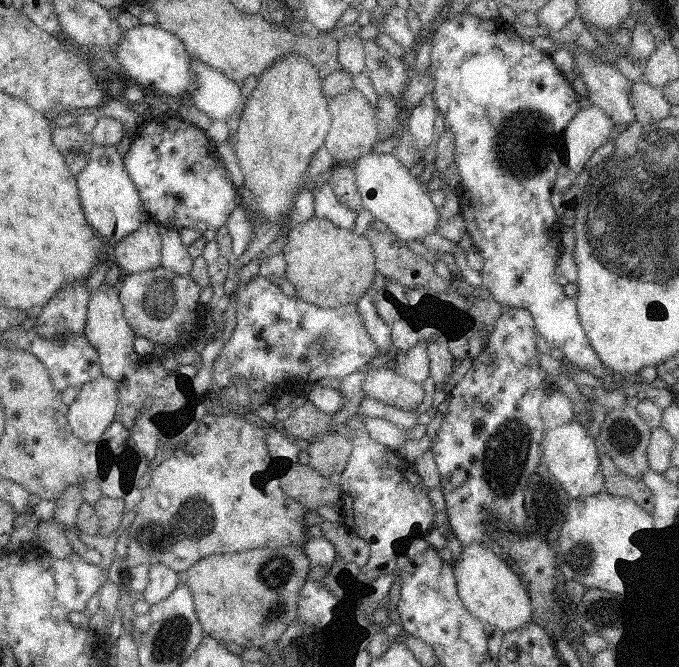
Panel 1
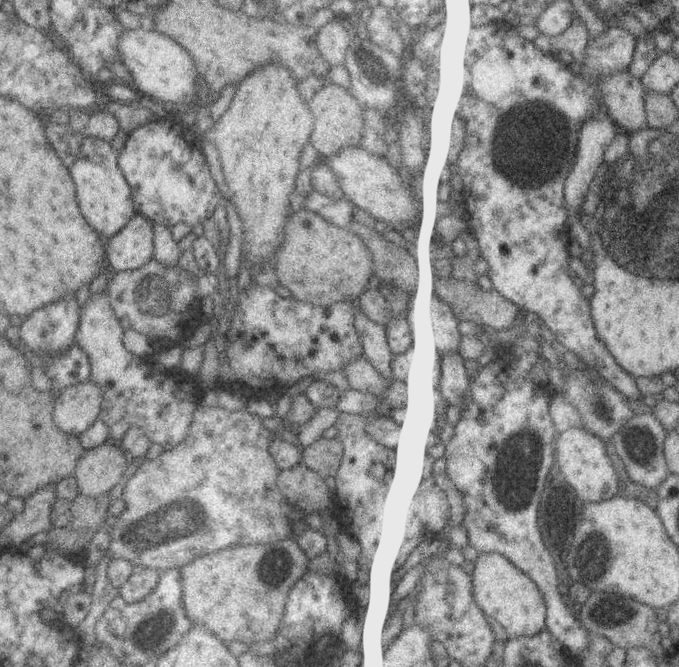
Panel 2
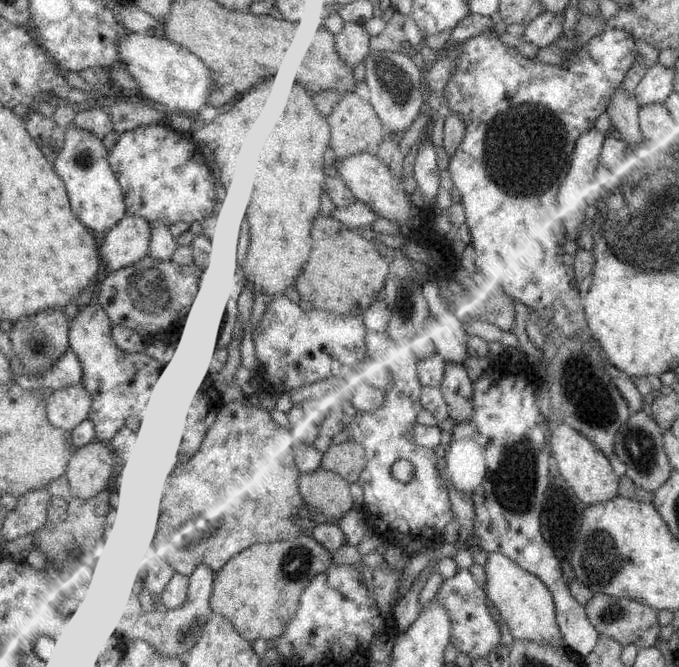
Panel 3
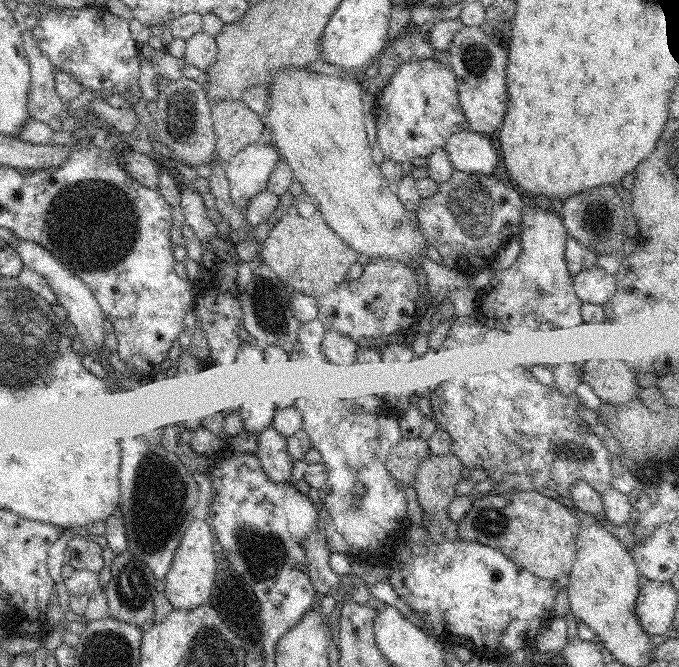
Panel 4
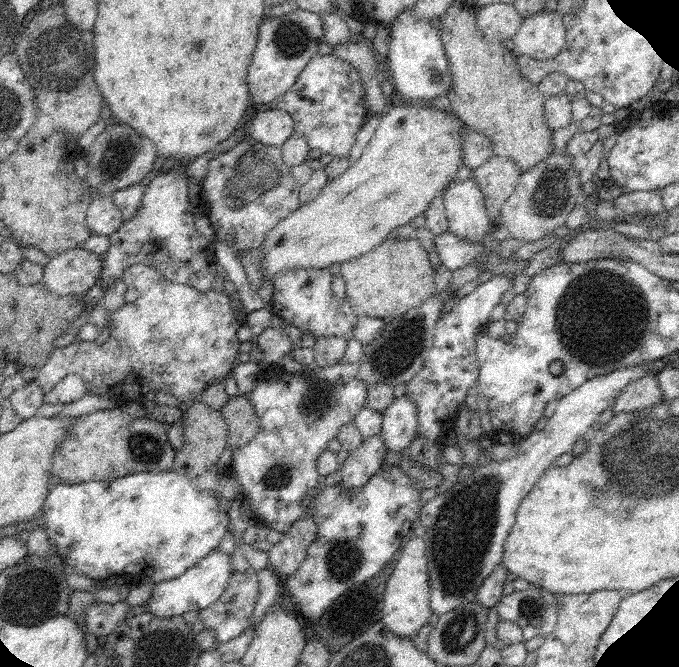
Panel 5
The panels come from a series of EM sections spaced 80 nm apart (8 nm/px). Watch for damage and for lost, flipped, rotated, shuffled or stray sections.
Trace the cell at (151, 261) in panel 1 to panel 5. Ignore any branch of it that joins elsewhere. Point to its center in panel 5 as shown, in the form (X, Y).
(274, 127)

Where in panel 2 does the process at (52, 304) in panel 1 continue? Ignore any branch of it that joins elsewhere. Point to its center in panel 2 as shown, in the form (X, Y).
(48, 331)

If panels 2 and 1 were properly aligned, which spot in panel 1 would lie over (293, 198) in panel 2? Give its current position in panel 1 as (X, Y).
(308, 200)

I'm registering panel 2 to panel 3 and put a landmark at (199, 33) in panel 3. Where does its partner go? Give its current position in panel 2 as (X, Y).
(198, 31)

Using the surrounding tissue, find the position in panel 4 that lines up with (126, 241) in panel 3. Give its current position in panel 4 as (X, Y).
(475, 155)

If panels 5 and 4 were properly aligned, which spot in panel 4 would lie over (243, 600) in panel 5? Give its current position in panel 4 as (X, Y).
(347, 632)

